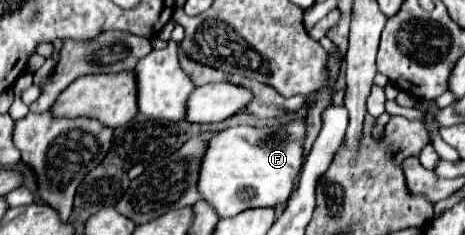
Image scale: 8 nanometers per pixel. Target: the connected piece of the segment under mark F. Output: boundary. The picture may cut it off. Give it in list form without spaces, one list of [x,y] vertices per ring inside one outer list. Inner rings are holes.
[[[303,120],[265,128],[235,126],[213,134],[207,140],[207,150],[199,168],[197,190],[201,198],[215,208],[219,218],[231,218],[247,208],[273,208],[285,202],[293,188],[295,172],[299,172],[301,166],[303,136]]]

